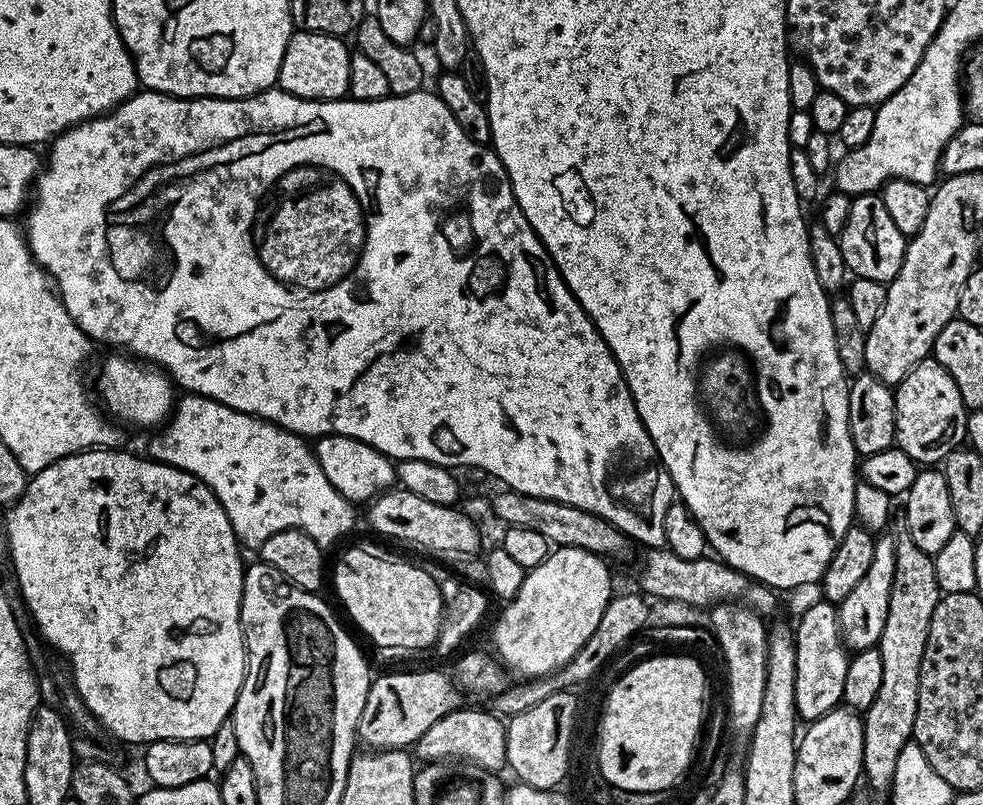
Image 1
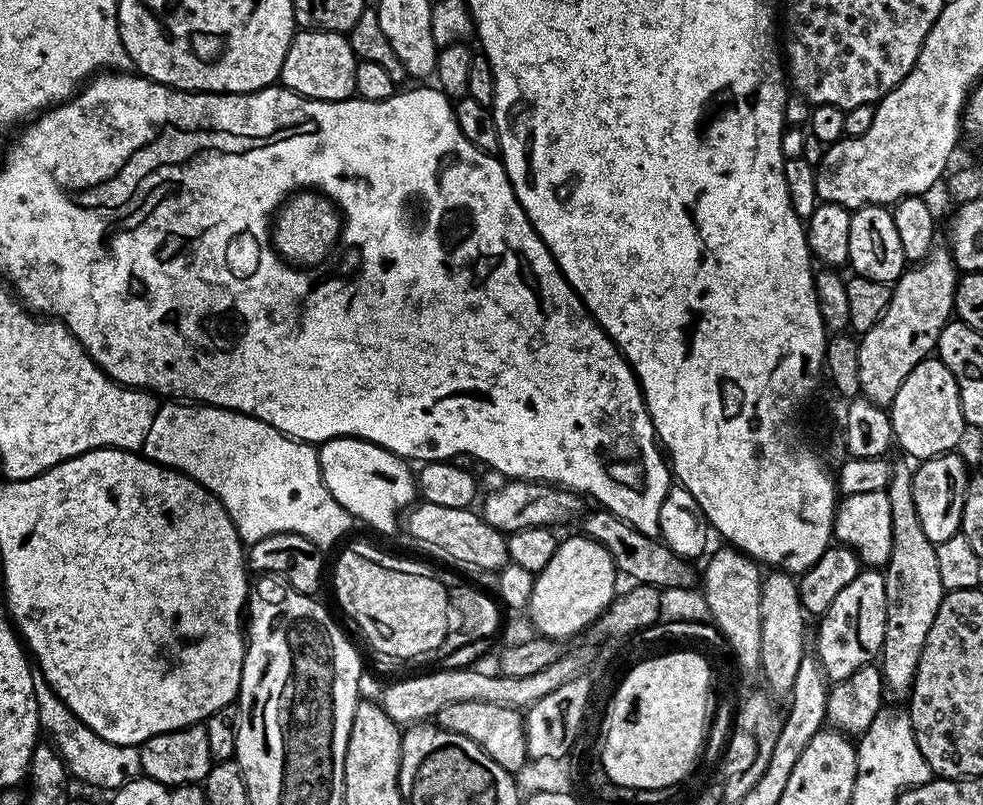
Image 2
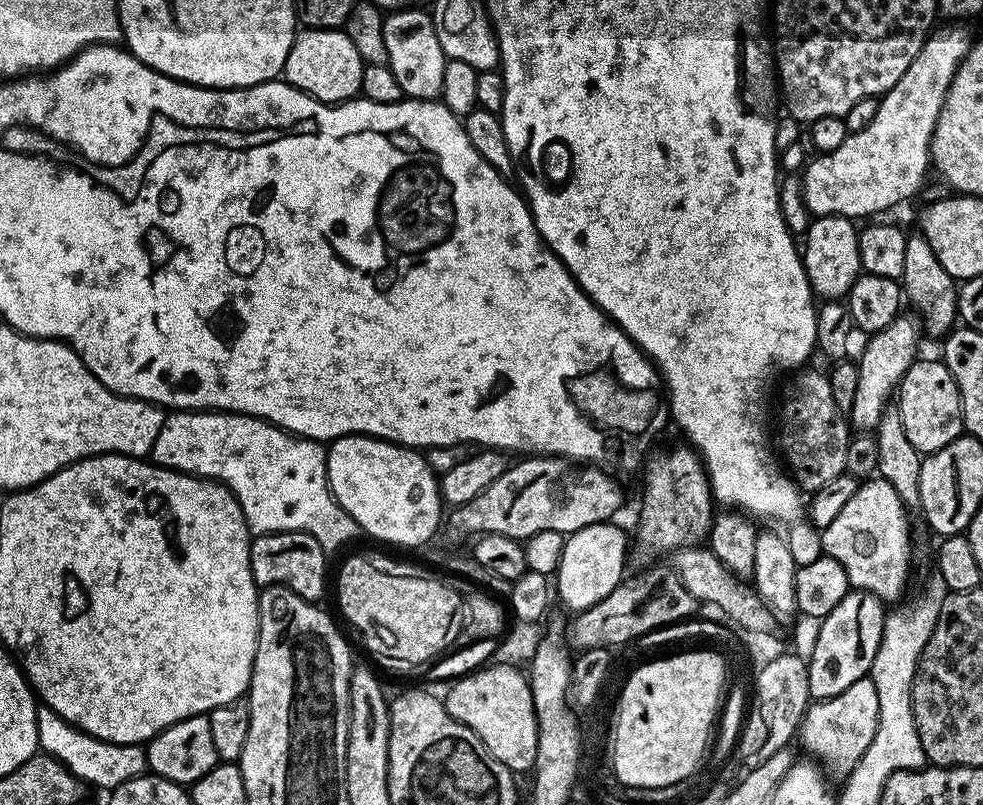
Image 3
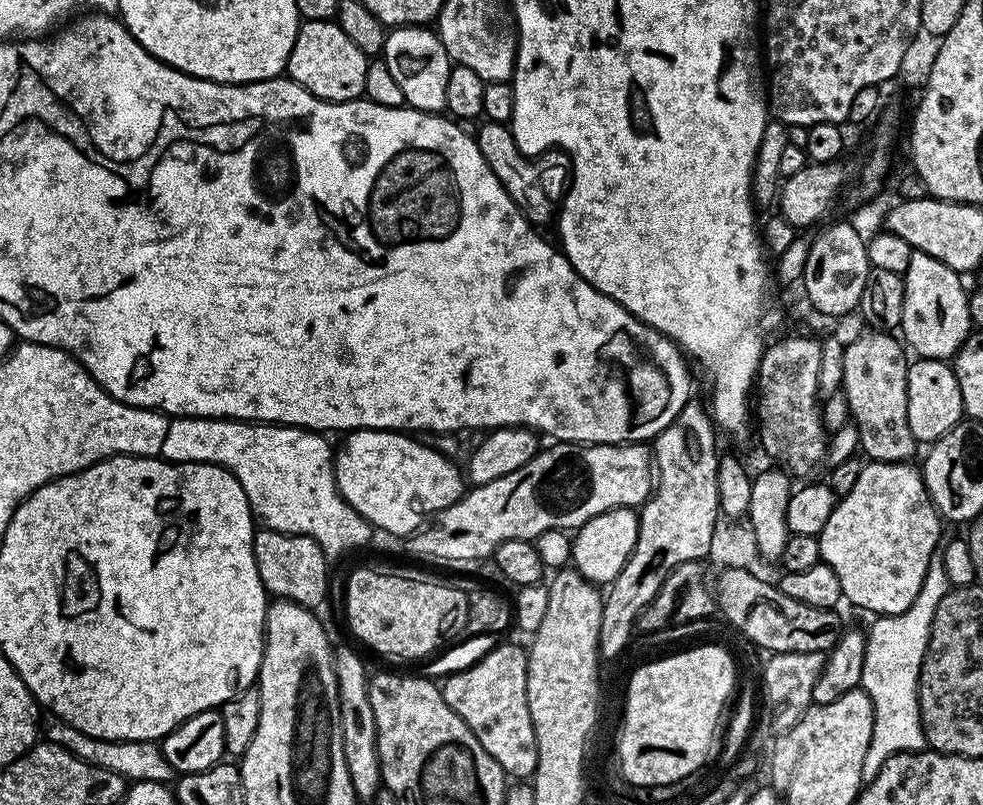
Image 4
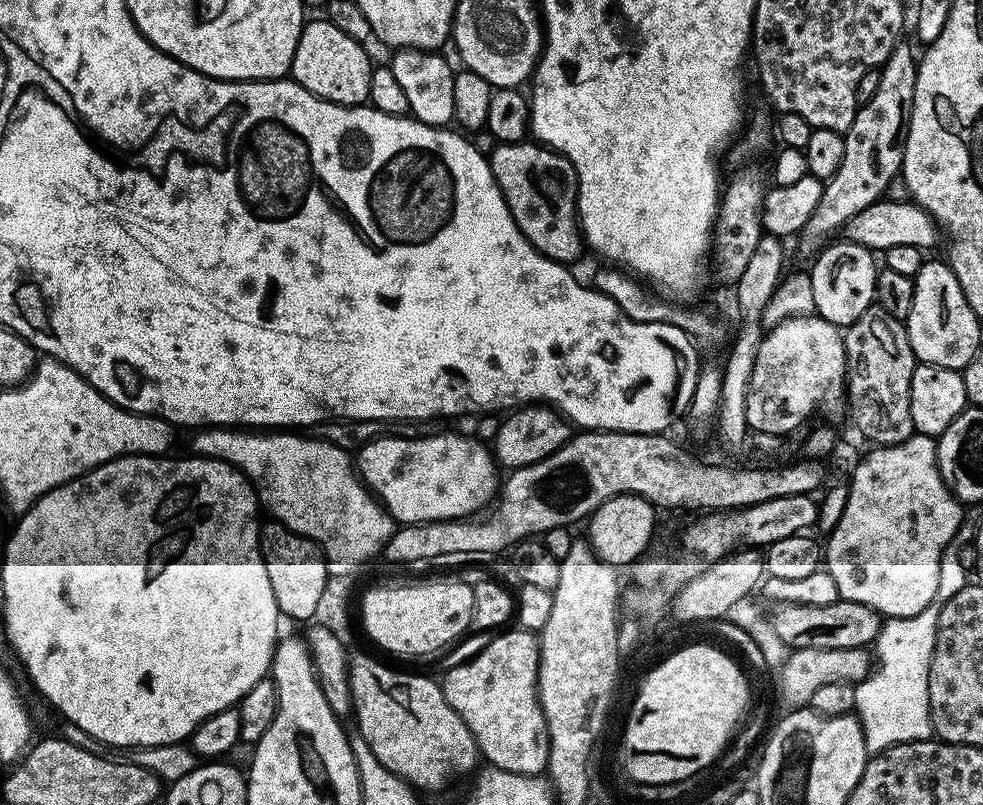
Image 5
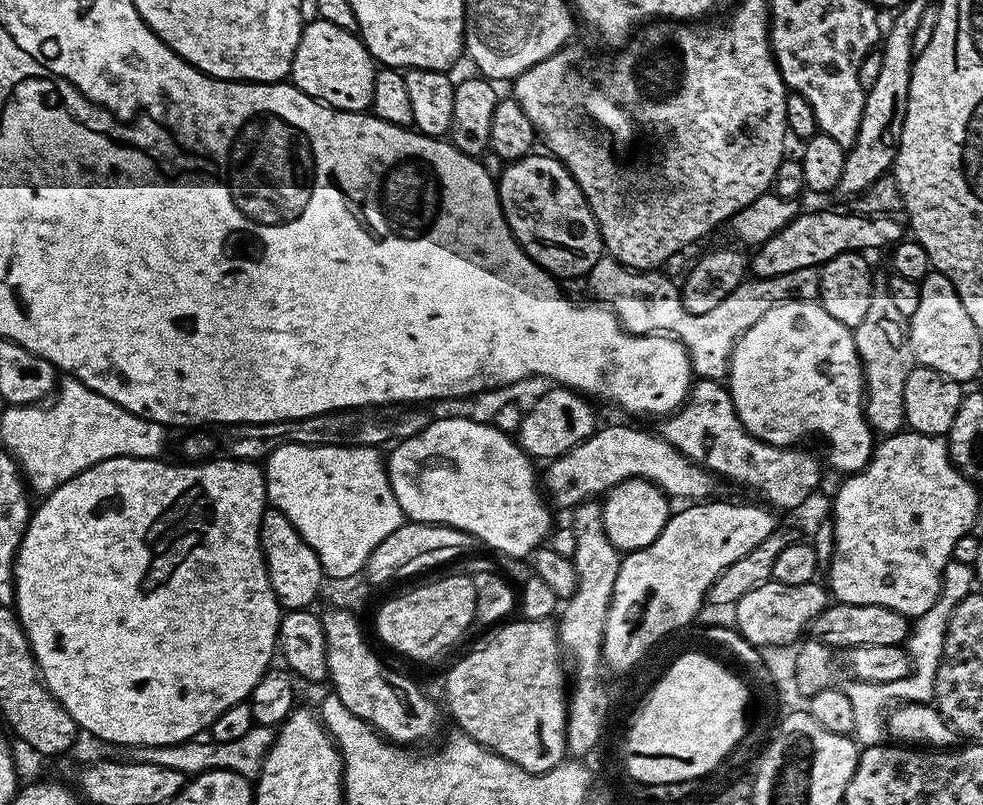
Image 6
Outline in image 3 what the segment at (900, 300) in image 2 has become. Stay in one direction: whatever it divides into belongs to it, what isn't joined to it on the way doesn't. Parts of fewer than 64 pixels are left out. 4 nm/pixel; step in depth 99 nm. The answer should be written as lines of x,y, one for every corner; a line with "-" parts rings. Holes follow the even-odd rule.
915,315
897,316
886,330
871,333
868,349
858,359
858,386
854,390
854,406
850,413
850,424
857,433
871,433
878,426
878,422
889,411
894,393
899,389
900,379
910,370
910,366
918,359
916,351
920,348
922,324

